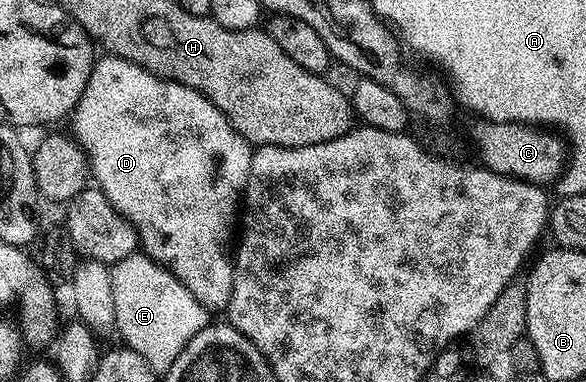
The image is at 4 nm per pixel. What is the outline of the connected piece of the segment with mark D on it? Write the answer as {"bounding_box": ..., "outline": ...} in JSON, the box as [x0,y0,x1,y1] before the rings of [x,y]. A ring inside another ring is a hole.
{"bounding_box":[70,55,253,311],"outline":[[[103,55],[96,60],[89,75],[89,83],[85,83],[85,91],[75,105],[75,111],[70,118],[70,132],[74,140],[79,142],[84,155],[87,156],[90,176],[94,184],[109,199],[109,203],[126,219],[139,235],[139,249],[151,257],[159,265],[163,265],[177,278],[183,286],[209,311],[226,310],[229,295],[233,295],[233,238],[237,233],[237,214],[241,209],[241,198],[244,196],[249,179],[249,167],[253,146],[241,136],[229,123],[226,113],[222,113],[210,99],[196,89],[190,89],[179,81],[168,81],[166,77],[158,77],[145,67],[127,61],[123,57]]]}

